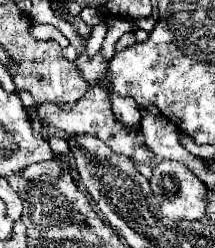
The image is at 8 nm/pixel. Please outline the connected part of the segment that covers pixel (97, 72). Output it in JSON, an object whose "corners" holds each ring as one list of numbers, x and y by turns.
{"corners":[[82,51,76,59,76,67,90,85,102,83,108,75,108,61,102,57,102,53,96,53,94,57,88,57,86,51]]}

